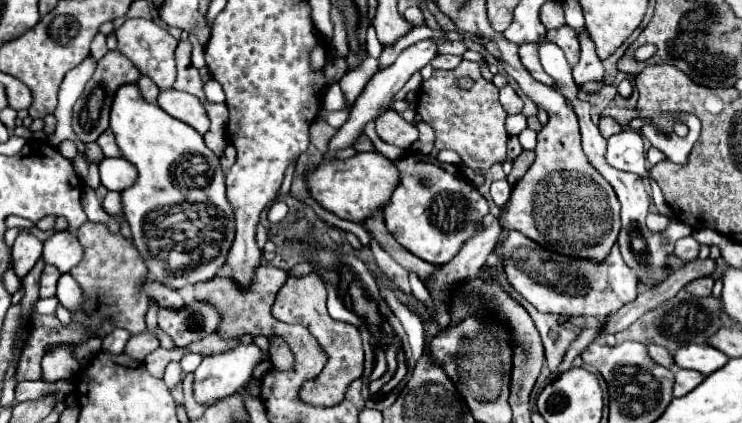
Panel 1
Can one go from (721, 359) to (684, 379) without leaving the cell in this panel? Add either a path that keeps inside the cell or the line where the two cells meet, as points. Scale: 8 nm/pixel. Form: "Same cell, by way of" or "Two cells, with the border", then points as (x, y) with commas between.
Two cells, with the border (676, 368), (694, 370), (698, 373), (703, 374), (704, 377)

